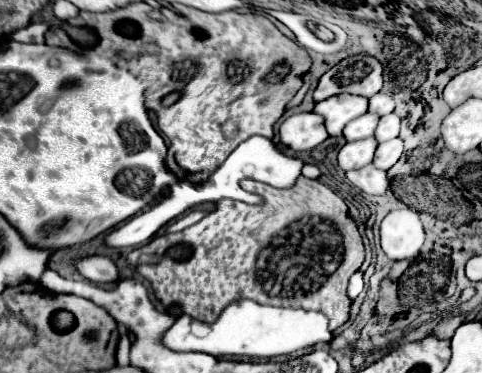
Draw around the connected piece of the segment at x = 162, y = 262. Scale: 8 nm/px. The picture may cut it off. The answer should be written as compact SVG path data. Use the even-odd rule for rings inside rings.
M299 177L299 181L297 181L297 183L295 183L295 185L291 187L291 189L273 189L271 185L263 185L263 183L259 183L259 181L253 181L253 179L243 179L243 181L241 181L241 187L243 187L243 189L247 189L247 191L253 191L253 193L259 193L259 195L263 195L267 203L265 203L263 207L257 207L257 205L247 205L247 203L243 203L243 201L229 201L229 199L223 199L223 201L219 201L219 203L217 203L217 209L215 209L213 213L209 213L209 215L207 215L207 217L205 217L203 221L199 221L199 225L193 225L193 227L189 227L189 229L181 231L181 233L169 233L169 235L163 235L163 237L155 237L155 239L151 239L151 241L149 241L147 245L143 245L143 247L137 247L135 251L131 251L131 253L129 253L129 257L127 257L129 265L133 265L133 267L135 267L135 271L137 271L137 273L139 273L141 277L149 279L149 283L151 283L151 287L153 287L153 291L155 291L155 297L157 297L157 299L159 299L159 301L161 301L161 303L163 303L165 307L175 307L175 305L177 305L181 313L185 313L185 315L191 315L191 317L193 317L193 319L197 319L197 321L213 323L213 321L215 321L215 319L219 317L219 313L223 311L223 307L225 307L227 303L231 303L231 301L235 301L235 299L241 299L241 297L243 297L243 299L253 299L253 301L257 301L257 303L263 303L263 305L283 305L283 307L301 307L301 309L315 309L315 311L321 311L321 313L325 313L325 315L329 317L329 327L331 327L331 331L339 329L339 327L341 327L343 323L347 323L347 321L349 321L349 315L351 315L351 299L349 299L349 295L347 295L347 283L349 283L349 277L351 277L351 273L353 273L353 271L357 271L357 269L361 267L361 263L363 263L363 257L365 257L365 249L363 249L363 239L361 239L359 231L357 231L357 225L355 225L355 221L353 221L353 219L349 217L349 207L347 207L347 203L345 203L345 201L343 201L343 199L341 199L341 197L339 197L339 195L337 195L337 193L335 193L333 189L331 189L331 187L327 187L327 185L319 183L319 181L307 179L307 177ZM273 239L275 239L275 241L279 243L279 247L277 247L279 259L275 259L273 255L267 255L267 253L265 253L265 251L269 249L269 245L273 243ZM141 255L153 255L153 257L157 257L157 261L155 261L155 263L139 263L139 257L141 257ZM279 261L285 261L285 263L283 263L283 267L287 267L287 269L289 269L291 273L289 273L289 271L287 271L287 273L283 273L283 271L279 273L279 271L275 269L275 267L279 265Z

